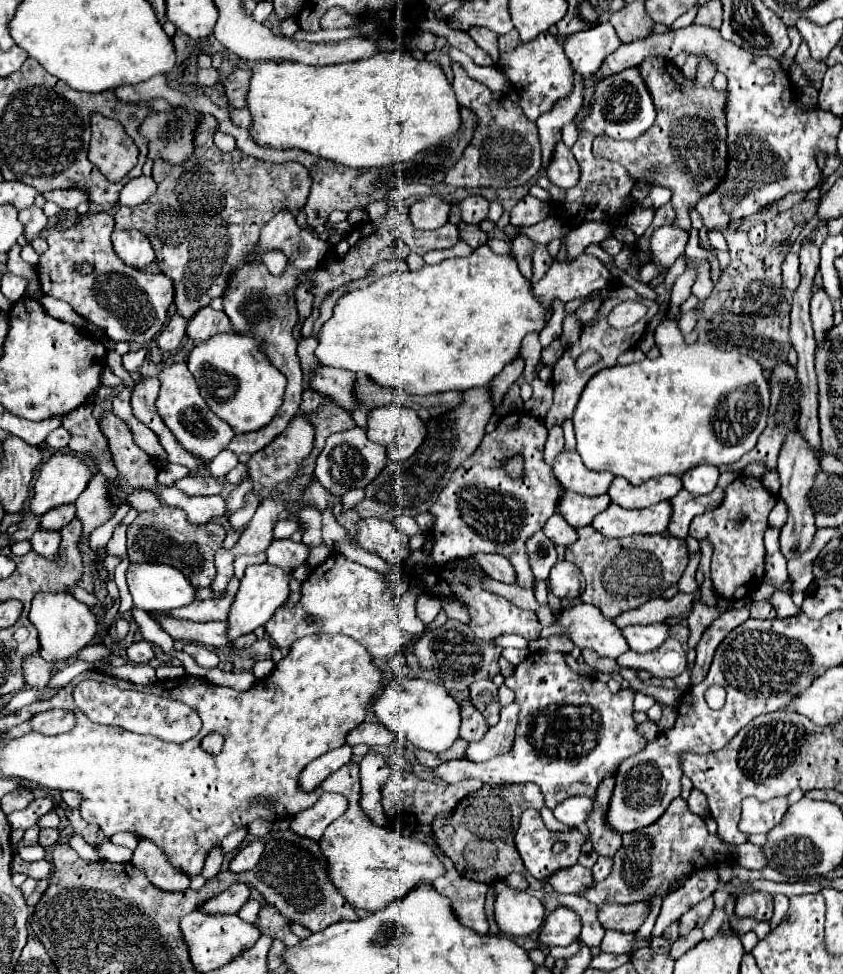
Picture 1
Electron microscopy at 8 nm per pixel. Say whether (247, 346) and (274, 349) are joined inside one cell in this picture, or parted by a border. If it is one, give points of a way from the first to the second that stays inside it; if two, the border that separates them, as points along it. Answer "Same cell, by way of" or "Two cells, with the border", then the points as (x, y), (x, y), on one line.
Two cells, with the border (234, 332), (258, 339), (262, 352), (286, 377), (283, 404), (271, 423), (262, 428)

